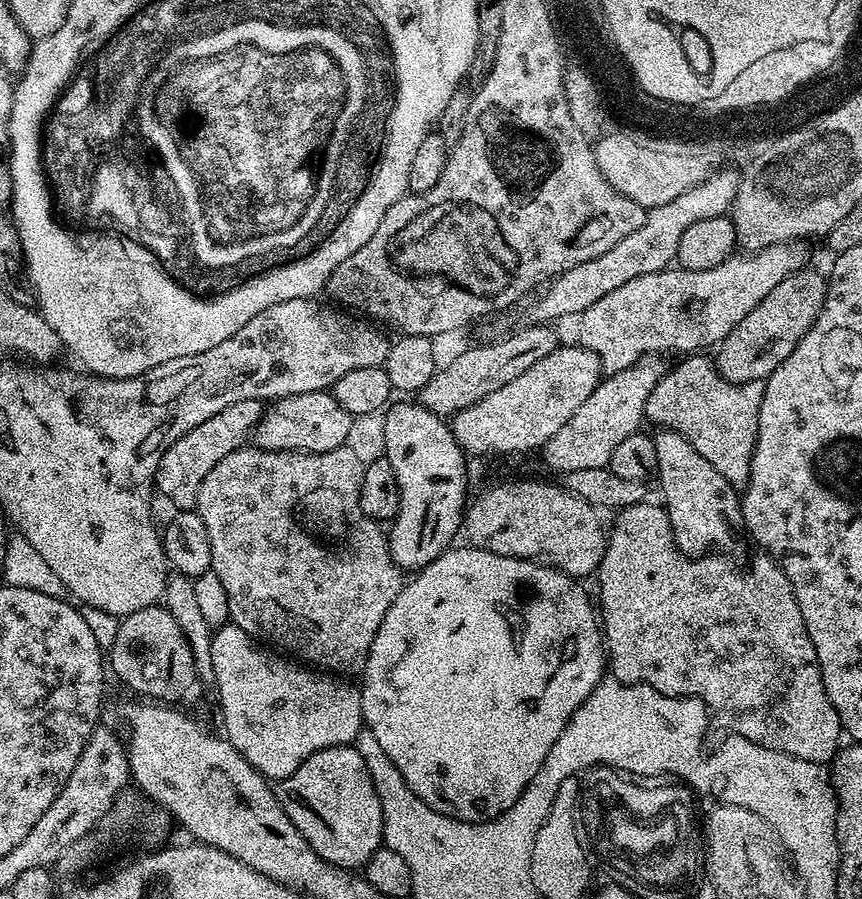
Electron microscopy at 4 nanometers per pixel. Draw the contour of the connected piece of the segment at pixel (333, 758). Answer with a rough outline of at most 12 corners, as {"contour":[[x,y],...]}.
{"contour":[[355,746],[310,754],[274,791],[308,845],[360,870],[384,839]]}

